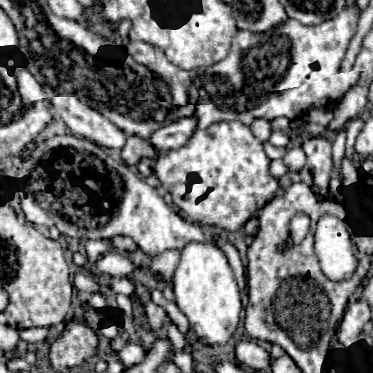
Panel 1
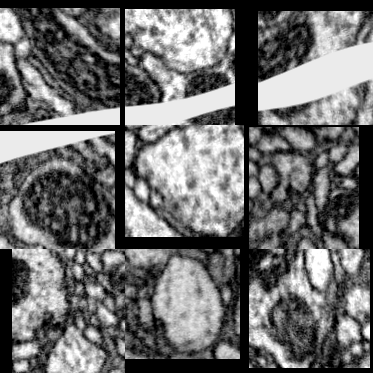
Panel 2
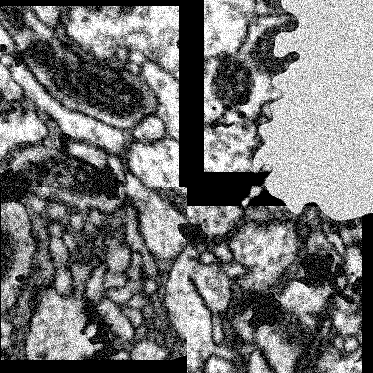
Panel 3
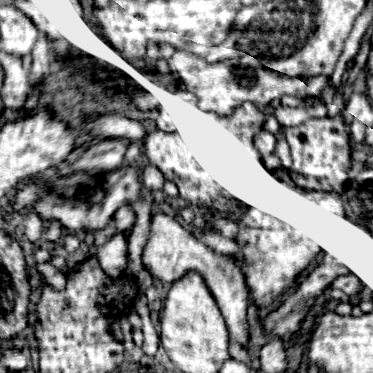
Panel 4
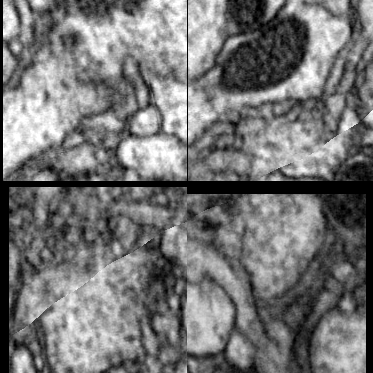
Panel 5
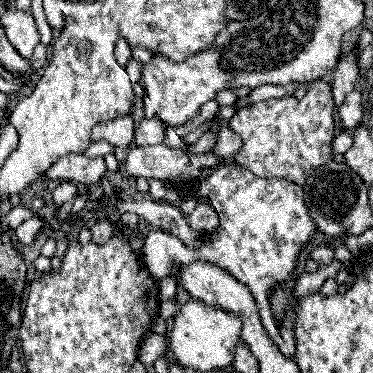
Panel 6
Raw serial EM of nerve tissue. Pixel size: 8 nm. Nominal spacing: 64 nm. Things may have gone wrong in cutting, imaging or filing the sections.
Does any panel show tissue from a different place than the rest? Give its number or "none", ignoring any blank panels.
none

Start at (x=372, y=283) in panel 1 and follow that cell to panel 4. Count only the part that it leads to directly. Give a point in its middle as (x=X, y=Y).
(x=351, y=285)

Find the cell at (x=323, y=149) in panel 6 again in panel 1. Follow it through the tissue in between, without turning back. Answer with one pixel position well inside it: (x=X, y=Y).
(x=318, y=161)

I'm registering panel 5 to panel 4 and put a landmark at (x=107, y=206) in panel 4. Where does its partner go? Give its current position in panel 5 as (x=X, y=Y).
(x=102, y=212)

